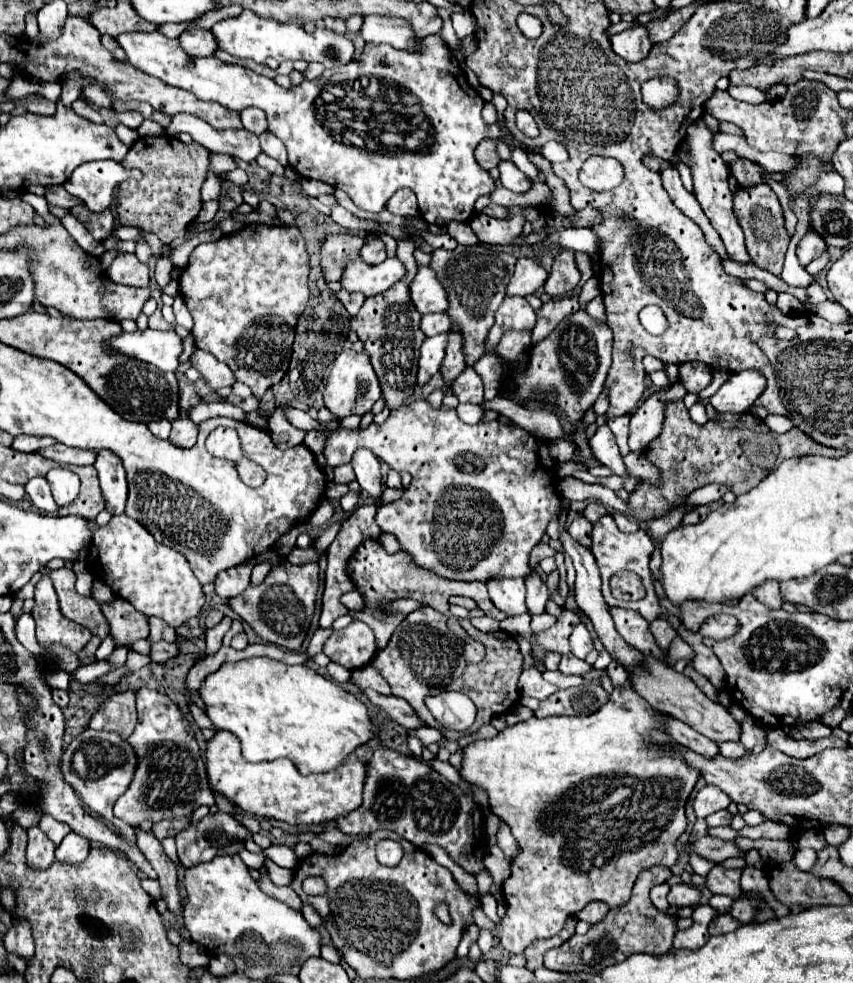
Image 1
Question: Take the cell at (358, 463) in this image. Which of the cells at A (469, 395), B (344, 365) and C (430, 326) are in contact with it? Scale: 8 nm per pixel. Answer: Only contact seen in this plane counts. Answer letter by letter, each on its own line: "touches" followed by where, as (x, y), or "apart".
A: apart
B: apart
C: apart

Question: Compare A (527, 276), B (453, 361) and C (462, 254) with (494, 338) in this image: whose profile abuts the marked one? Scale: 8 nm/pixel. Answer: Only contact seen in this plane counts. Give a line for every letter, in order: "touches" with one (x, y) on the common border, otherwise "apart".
A: touches (517, 296)
B: apart
C: touches (492, 326)

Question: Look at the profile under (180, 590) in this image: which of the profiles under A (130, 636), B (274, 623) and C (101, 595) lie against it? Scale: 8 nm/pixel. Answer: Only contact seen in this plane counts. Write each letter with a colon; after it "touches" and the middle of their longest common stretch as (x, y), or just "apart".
A: touches (132, 605)
B: apart
C: touches (106, 584)

